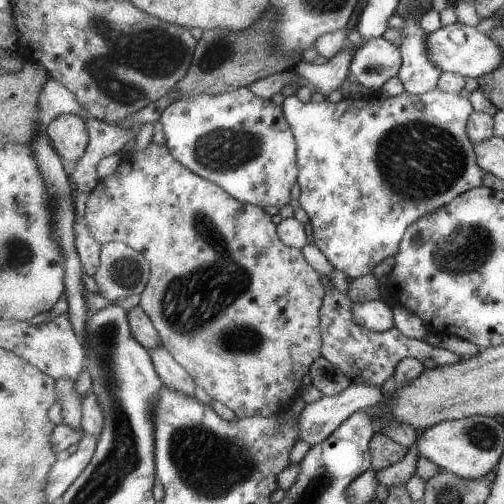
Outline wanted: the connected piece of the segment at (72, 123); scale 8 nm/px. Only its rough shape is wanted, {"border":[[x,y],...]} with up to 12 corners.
{"border":[[77,114],[57,116],[45,130],[68,165],[87,152],[90,134]]}

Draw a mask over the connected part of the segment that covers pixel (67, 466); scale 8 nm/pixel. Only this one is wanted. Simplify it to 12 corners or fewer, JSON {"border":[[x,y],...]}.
{"border":[[85,435],[49,472],[47,500],[59,499],[95,454],[99,438]]}

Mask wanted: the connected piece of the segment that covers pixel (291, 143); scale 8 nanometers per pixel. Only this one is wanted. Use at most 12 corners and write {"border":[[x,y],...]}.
{"border":[[249,87],[183,97],[175,160],[244,205],[295,205],[297,140]]}

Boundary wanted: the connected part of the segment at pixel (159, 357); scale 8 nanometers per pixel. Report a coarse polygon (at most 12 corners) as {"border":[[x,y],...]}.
{"border":[[167,348],[149,350],[164,386],[195,396],[198,384]]}

